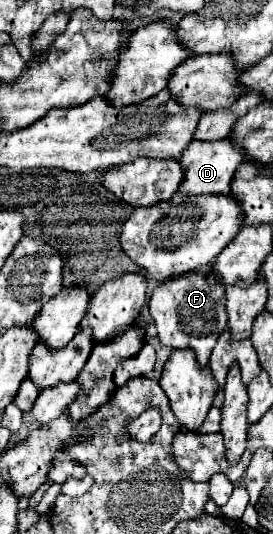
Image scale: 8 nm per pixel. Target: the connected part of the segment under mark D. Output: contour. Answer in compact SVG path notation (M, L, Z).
M223 138L217 142L193 140L185 148L185 154L179 160L179 164L185 170L185 180L179 186L179 190L185 194L229 194L231 180L237 172L237 166L243 160L245 160L245 152L241 152L241 148L229 138Z

